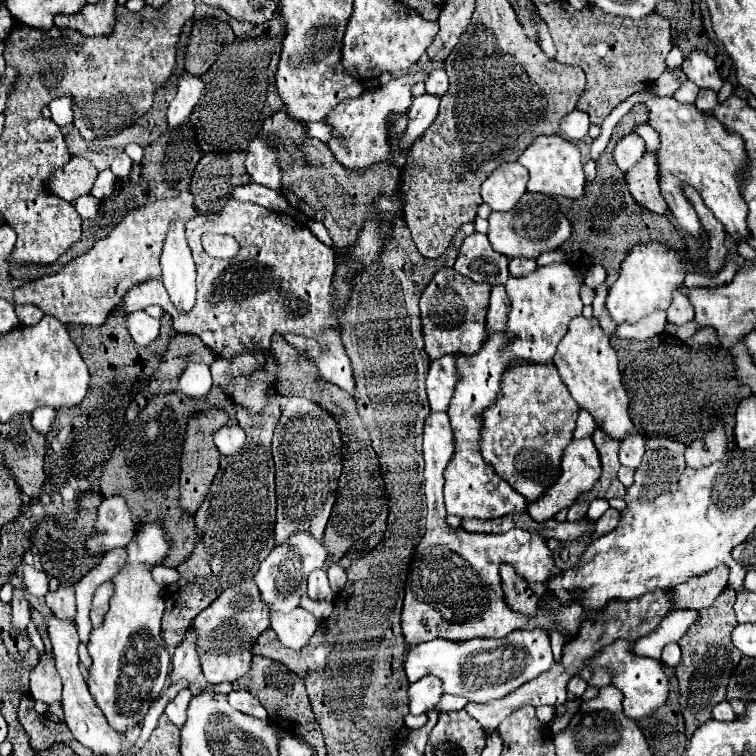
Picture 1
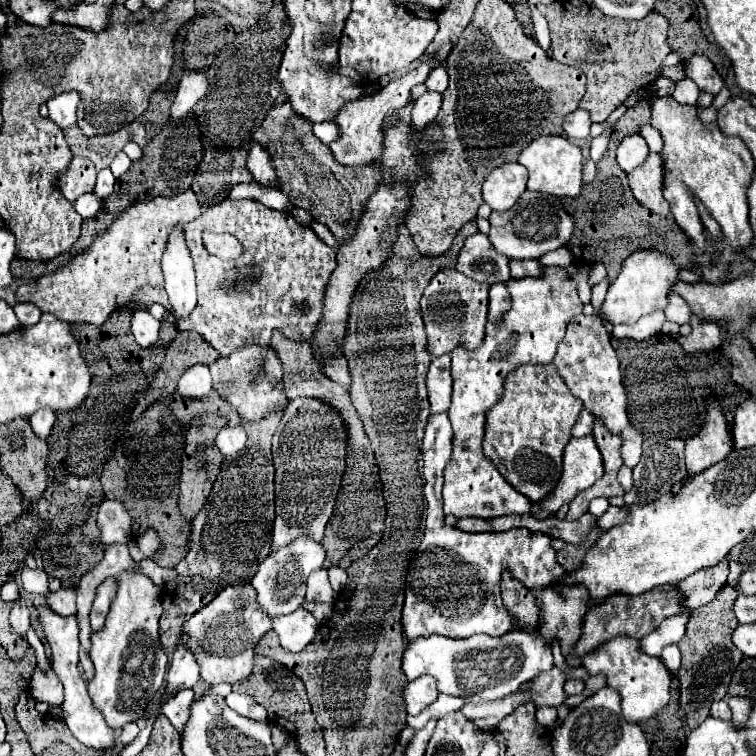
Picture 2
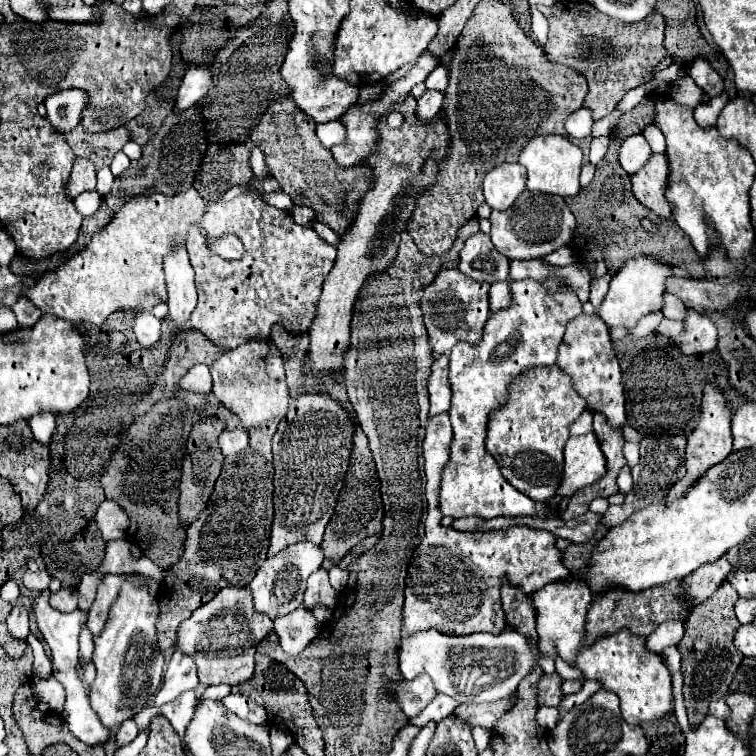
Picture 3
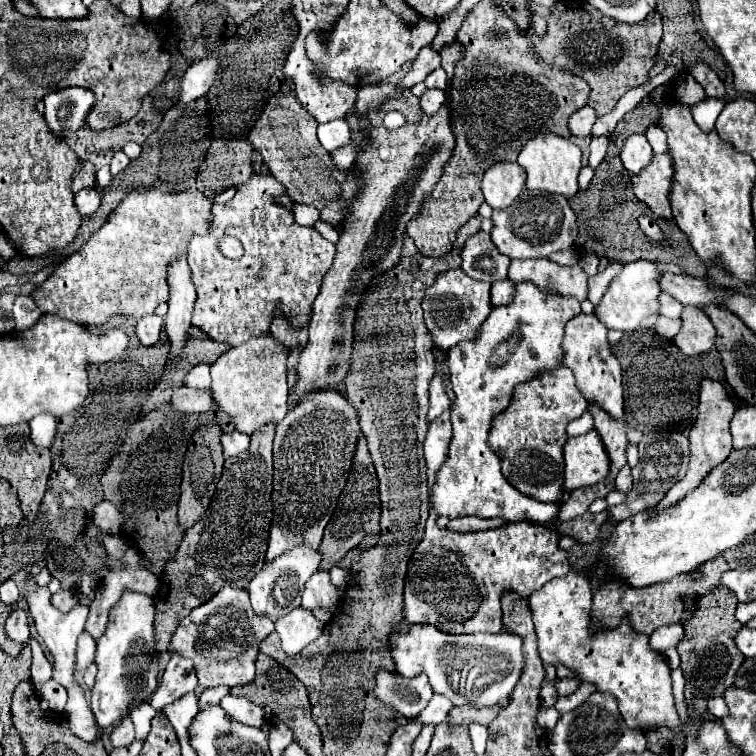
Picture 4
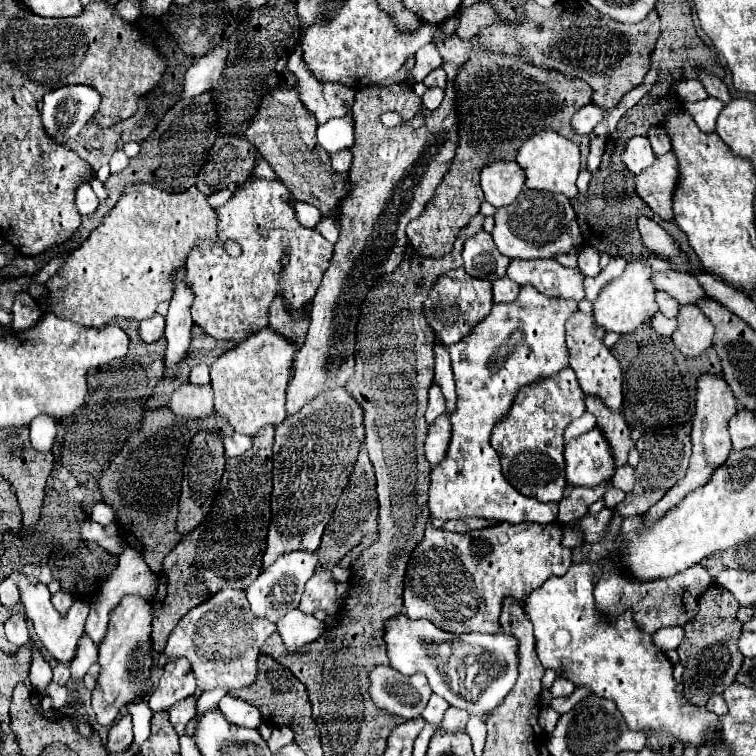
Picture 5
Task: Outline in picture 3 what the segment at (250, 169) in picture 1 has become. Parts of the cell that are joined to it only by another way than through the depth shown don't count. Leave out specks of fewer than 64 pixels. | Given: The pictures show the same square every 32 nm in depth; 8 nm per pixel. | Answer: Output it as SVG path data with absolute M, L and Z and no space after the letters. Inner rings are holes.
M252 148L252 152L250 152L250 168L252 168L254 178L272 176L268 166L266 165L265 156L261 152L260 148Z

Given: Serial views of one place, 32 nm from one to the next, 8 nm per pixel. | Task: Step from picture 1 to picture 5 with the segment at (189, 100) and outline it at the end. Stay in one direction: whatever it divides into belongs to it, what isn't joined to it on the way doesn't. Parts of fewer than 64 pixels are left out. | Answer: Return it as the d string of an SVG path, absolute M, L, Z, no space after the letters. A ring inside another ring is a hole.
M216 48L210 56L202 56L198 60L194 60L194 64L188 68L186 76L184 76L184 90L182 90L182 98L190 100L206 90L210 90L222 70L224 70L224 60L226 60L226 50Z

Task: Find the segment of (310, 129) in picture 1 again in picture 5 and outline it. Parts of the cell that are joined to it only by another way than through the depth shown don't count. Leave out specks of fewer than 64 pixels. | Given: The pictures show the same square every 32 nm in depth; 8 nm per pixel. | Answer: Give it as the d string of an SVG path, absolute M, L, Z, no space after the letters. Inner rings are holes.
M352 116L334 118L318 126L318 142L326 152L338 152L354 144L354 122Z

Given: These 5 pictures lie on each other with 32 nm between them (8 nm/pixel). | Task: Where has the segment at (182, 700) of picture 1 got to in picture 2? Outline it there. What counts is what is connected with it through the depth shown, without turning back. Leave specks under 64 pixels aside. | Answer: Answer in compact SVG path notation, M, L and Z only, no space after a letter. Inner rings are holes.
M192 690L178 692L172 700L168 700L168 702L161 707L160 713L166 715L168 720L174 724L174 728L182 732L186 720L189 720L190 717L192 700L194 700L194 692L192 692Z

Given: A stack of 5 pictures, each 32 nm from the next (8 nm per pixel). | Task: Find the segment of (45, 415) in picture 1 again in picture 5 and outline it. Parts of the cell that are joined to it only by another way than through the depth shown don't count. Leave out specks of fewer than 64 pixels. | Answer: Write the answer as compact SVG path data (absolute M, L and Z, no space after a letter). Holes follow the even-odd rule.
M38 416L30 424L30 442L38 452L46 452L52 448L56 436L56 420L52 416Z

